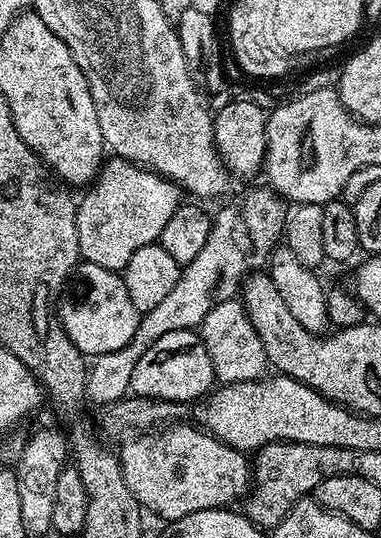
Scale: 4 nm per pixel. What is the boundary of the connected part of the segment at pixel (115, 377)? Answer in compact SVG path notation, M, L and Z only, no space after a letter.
M262 186L244 197L243 219L237 219L237 209L233 205L223 208L218 215L216 213L204 248L180 270L178 283L172 292L156 308L140 316L137 332L129 344L94 358L87 375L86 398L90 404L107 405L120 398L121 401L130 390L137 362L155 341L165 333L198 328L213 306L236 296L247 274L268 264L273 248L284 234L289 207L270 186Z

